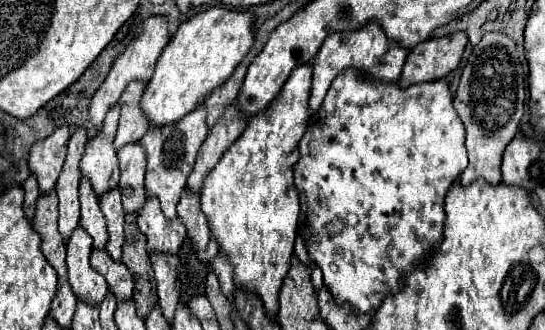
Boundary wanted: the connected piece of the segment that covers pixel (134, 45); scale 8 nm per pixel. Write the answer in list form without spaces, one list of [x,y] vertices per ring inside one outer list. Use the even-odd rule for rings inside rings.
[[[149,17],[141,23],[141,29],[139,29],[139,37],[133,39],[129,43],[129,47],[123,51],[123,55],[117,57],[117,61],[113,63],[107,79],[103,81],[103,85],[97,89],[97,93],[93,95],[91,99],[91,105],[89,105],[89,121],[93,123],[93,127],[97,131],[101,131],[103,127],[103,119],[105,119],[105,113],[119,101],[121,93],[125,91],[125,87],[131,83],[131,81],[143,81],[143,83],[149,83],[153,71],[155,71],[155,63],[163,51],[163,47],[169,43],[169,33],[167,33],[167,19],[165,17]]]

